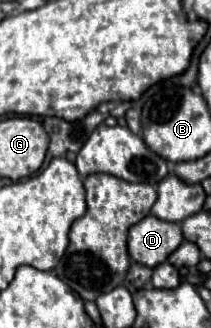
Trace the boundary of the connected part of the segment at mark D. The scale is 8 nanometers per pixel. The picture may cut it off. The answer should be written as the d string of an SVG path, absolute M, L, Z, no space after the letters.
M155 216L143 218L139 224L129 228L129 256L137 264L155 268L165 262L173 250L183 242L181 226L175 222L165 222Z

